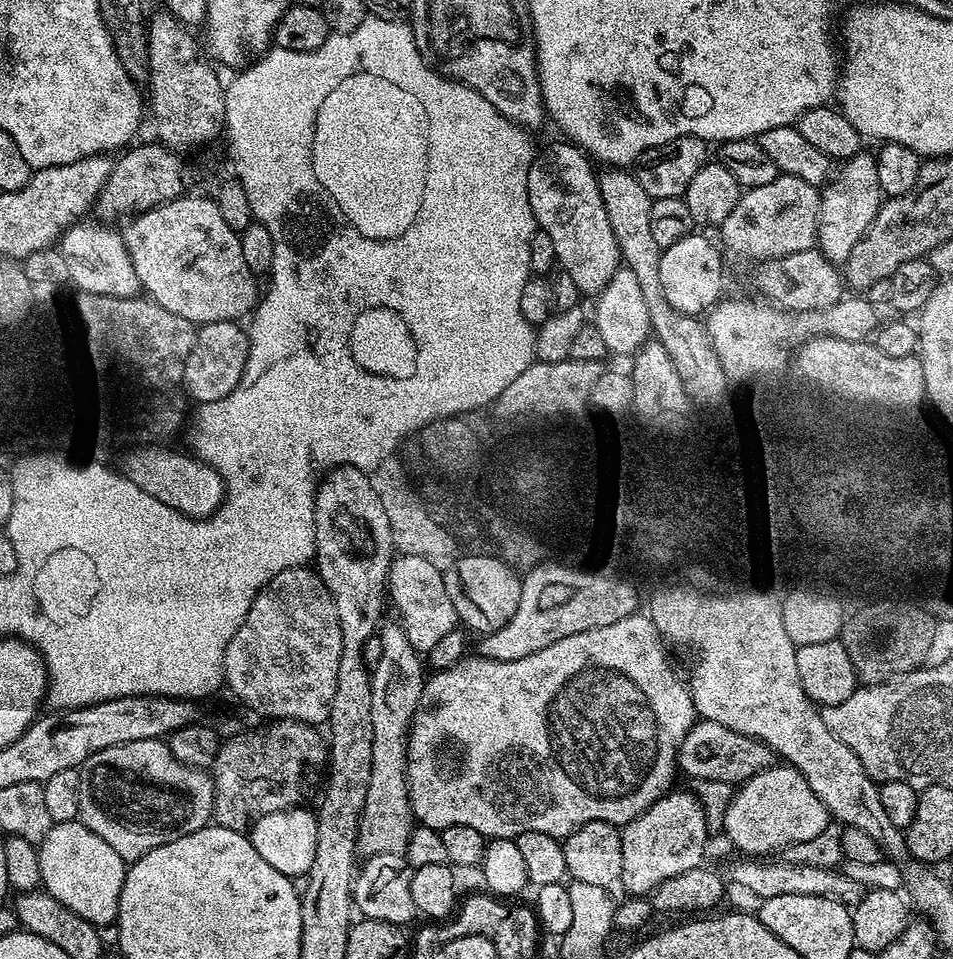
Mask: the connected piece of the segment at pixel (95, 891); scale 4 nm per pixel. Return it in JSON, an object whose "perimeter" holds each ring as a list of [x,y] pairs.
{"perimeter":[[[79,819],[53,824],[50,834],[38,846],[40,853],[40,882],[66,910],[86,918],[86,922],[103,926],[120,915],[120,895],[124,885],[126,862],[98,834],[94,834]]]}

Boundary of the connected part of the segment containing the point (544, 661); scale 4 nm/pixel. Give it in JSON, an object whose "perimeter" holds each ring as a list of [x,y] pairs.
{"perimeter":[[[640,615],[622,618],[614,622],[614,626],[567,636],[526,658],[487,660],[485,656],[472,654],[446,670],[429,675],[407,745],[407,783],[410,785],[413,817],[425,828],[443,830],[450,826],[470,826],[478,830],[478,834],[493,840],[515,840],[527,832],[567,838],[583,824],[595,820],[624,826],[664,796],[673,787],[672,779],[678,776],[680,743],[688,737],[698,717],[689,685],[685,681],[683,684],[668,665],[665,641],[653,624],[651,615]]]}

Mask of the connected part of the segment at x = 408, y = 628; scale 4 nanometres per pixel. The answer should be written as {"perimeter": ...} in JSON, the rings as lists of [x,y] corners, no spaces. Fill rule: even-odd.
{"perimeter":[[[397,555],[390,569],[390,600],[396,603],[396,612],[400,624],[410,642],[421,654],[427,652],[442,638],[457,631],[458,617],[452,601],[449,581],[445,573],[435,569],[425,557]]]}

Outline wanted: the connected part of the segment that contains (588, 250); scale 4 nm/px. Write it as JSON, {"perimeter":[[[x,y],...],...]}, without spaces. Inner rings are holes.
{"perimeter":[[[571,142],[552,144],[535,153],[532,157],[530,174],[526,174],[526,194],[530,198],[530,210],[534,214],[538,228],[550,234],[554,242],[556,264],[570,278],[574,278],[574,286],[585,297],[592,298],[608,285],[616,271],[622,267],[620,247],[614,238],[614,230],[610,230],[610,218],[606,218],[606,206],[602,202],[600,182],[597,173],[591,172],[593,161],[581,149]]]}

